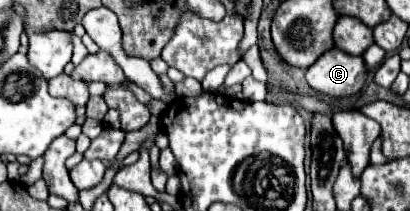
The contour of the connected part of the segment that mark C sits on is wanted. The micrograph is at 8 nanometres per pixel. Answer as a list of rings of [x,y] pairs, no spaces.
[[[337,47],[325,51],[309,69],[307,83],[331,97],[351,97],[363,89],[367,69],[363,57],[349,55]]]

